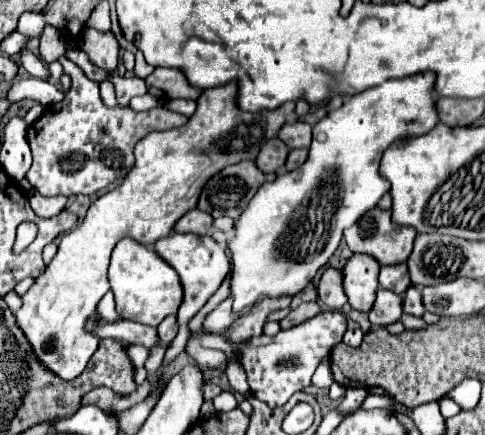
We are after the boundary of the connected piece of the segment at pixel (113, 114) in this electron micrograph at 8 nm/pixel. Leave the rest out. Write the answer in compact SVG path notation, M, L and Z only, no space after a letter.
M61 56L59 62L63 64L65 74L71 76L73 86L59 104L49 106L27 130L27 140L33 150L33 166L27 172L27 180L41 196L91 196L109 184L123 180L135 164L133 148L139 140L149 132L177 128L187 122L187 116L165 106L147 112L135 112L121 106L105 108L99 96L99 84L89 80L81 68L65 60L65 56Z

